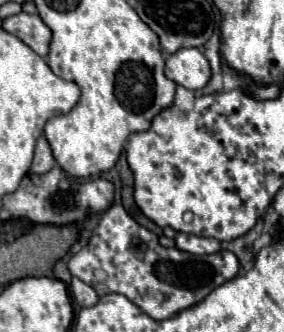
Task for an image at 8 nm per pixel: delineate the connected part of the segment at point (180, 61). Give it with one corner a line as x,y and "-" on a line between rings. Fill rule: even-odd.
188,47
188,49
178,49
176,53
172,53
166,59
164,73
174,83
178,83
186,89
198,91
210,79
210,65
198,49

